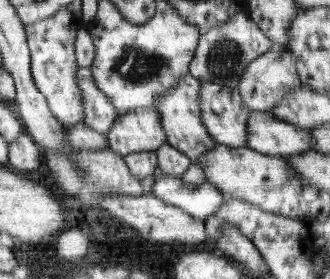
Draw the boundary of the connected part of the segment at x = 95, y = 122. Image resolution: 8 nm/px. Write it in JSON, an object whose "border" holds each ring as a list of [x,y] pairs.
{"border":[[[79,66],[77,69],[77,88],[81,90],[85,104],[83,123],[99,134],[108,133],[113,123],[120,118],[120,113],[109,96],[97,88],[90,67]]]}

